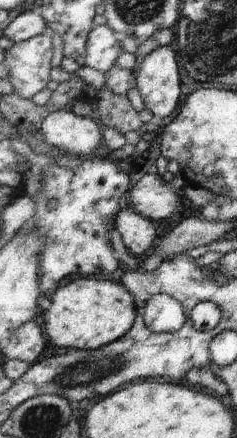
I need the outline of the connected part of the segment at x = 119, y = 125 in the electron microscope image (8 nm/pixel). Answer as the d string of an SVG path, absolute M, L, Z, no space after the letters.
M106 85L94 100L99 106L99 114L107 127L116 128L123 135L127 132L140 132L144 122L139 111L133 108L128 96L119 95Z

